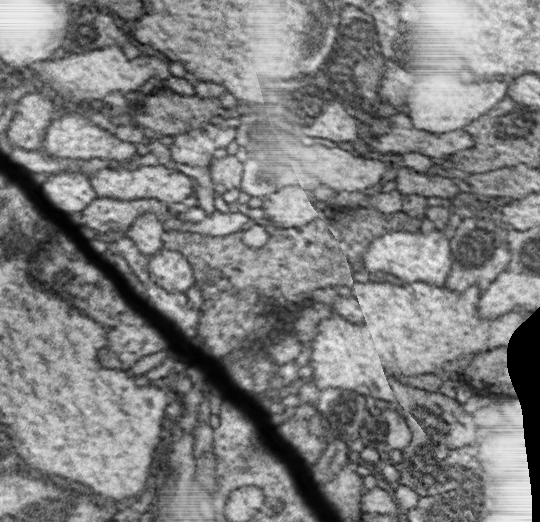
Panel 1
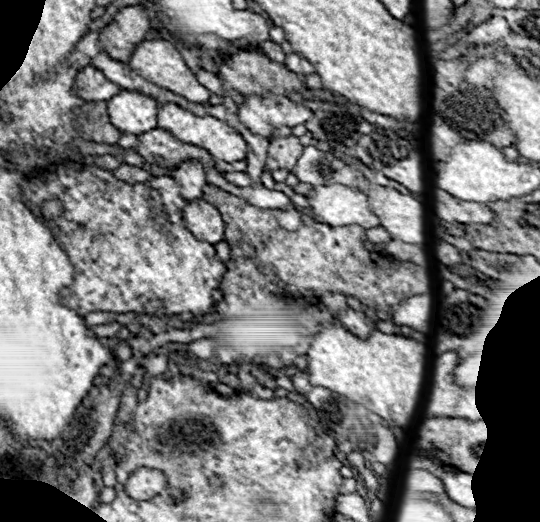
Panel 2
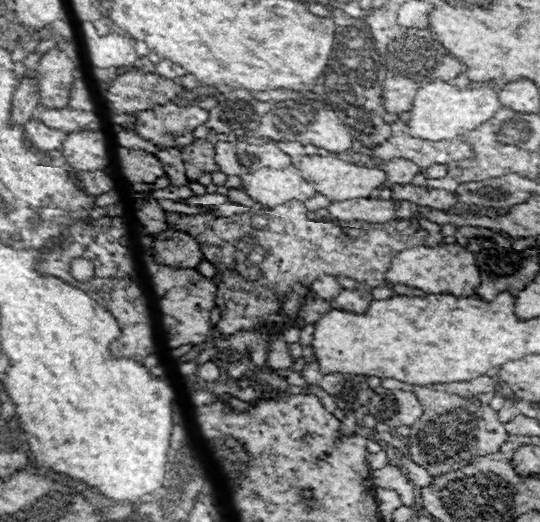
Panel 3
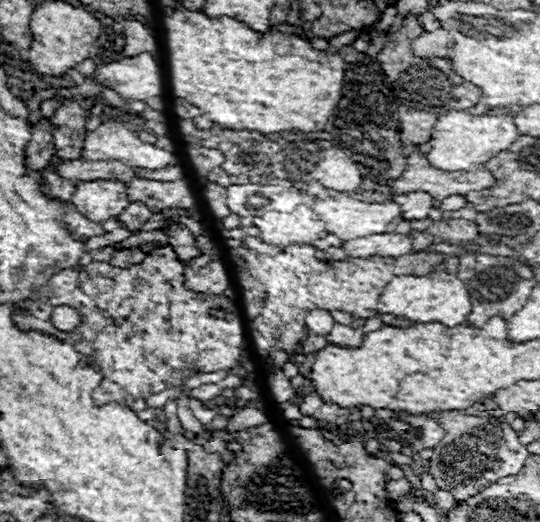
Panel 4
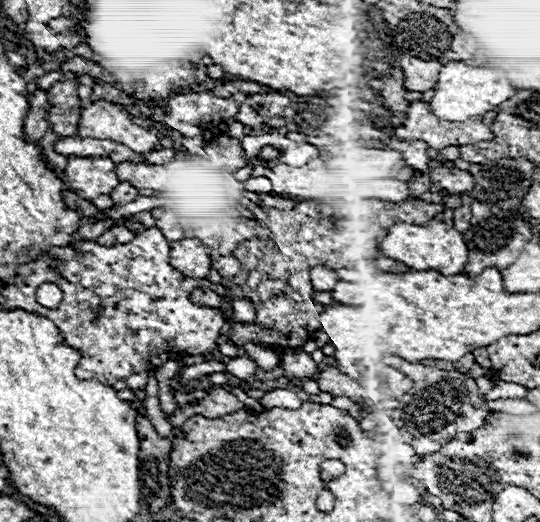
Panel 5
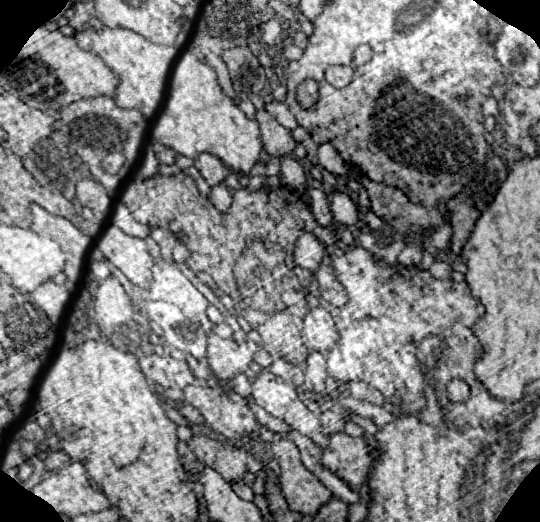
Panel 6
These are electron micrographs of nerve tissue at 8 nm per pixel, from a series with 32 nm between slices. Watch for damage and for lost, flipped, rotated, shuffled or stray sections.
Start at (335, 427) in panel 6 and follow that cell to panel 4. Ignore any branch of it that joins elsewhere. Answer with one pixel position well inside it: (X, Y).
(133, 219)

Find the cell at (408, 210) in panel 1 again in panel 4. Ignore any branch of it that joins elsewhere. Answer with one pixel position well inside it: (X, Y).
(421, 241)

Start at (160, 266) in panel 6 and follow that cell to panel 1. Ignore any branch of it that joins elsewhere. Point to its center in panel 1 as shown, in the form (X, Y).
(294, 207)

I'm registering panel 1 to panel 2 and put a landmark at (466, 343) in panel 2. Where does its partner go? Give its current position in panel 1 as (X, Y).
(485, 271)

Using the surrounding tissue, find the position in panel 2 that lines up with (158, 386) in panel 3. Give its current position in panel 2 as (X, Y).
(93, 343)

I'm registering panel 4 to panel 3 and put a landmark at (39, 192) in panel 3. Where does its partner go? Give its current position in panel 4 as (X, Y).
(22, 241)

